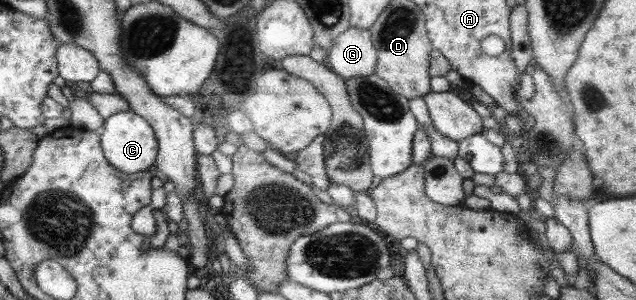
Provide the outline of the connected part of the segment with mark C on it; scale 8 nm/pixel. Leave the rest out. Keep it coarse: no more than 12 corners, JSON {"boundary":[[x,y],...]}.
{"boundary":[[144,118],[103,120],[101,147],[122,173],[154,168],[157,139]]}

